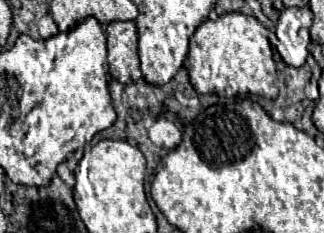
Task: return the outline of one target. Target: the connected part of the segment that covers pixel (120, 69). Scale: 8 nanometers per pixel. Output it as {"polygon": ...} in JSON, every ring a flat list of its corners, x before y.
{"polygon":[[110,22,106,26,108,66,112,78,122,84,142,78,138,60,138,34,134,22]]}

